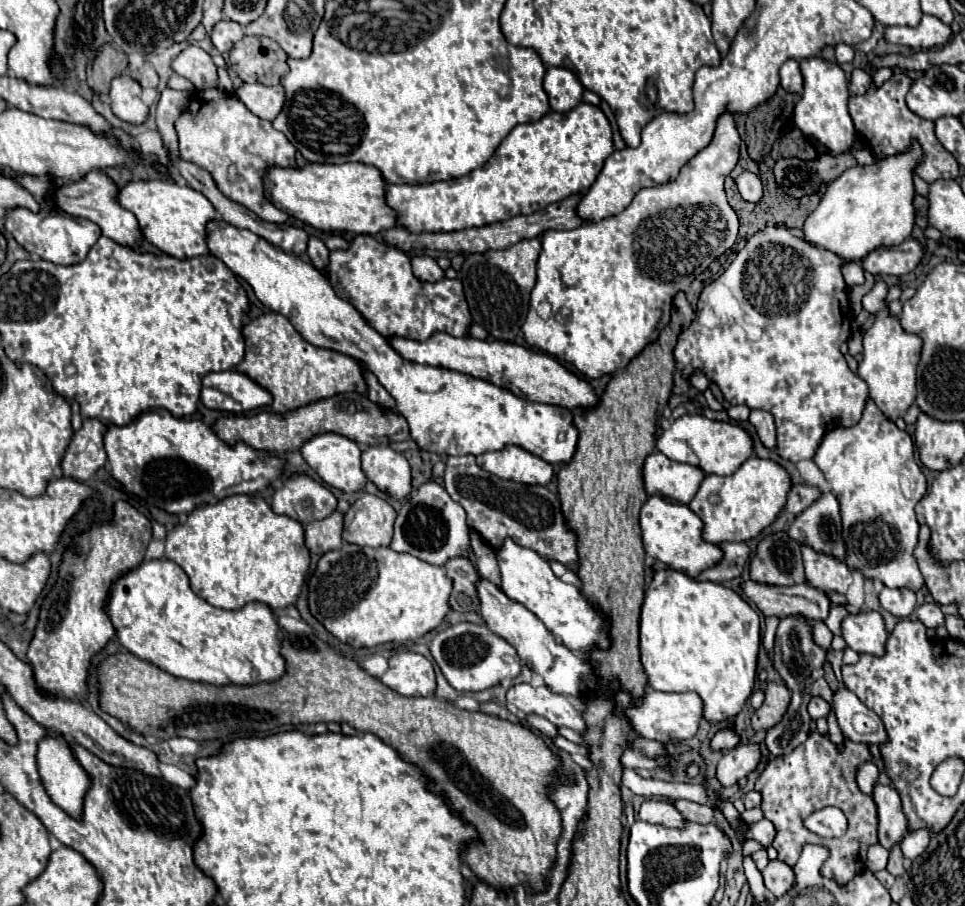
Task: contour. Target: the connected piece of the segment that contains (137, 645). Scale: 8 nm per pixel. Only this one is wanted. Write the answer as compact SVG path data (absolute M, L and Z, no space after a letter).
M169 559L141 563L113 583L107 613L121 645L143 661L189 681L211 685L273 683L285 675L279 623L265 603L225 611L195 595L187 573Z

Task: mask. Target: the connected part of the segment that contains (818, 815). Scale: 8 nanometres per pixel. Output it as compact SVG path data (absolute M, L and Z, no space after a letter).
M825 807L825 809L819 809L815 813L811 813L803 825L811 831L811 833L817 833L821 837L829 837L829 819L845 819L841 809L835 809L835 807Z

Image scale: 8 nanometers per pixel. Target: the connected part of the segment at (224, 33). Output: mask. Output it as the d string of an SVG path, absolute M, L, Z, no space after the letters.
M219 21L211 33L211 41L219 53L229 53L233 45L243 37L245 37L243 27L235 21Z

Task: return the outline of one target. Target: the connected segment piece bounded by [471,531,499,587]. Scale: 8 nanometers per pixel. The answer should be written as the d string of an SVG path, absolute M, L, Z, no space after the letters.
M475 531L471 533L471 547L475 553L475 565L479 575L499 587L499 563L495 559L495 553L481 541L481 537Z

